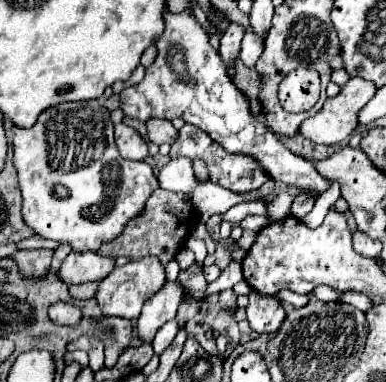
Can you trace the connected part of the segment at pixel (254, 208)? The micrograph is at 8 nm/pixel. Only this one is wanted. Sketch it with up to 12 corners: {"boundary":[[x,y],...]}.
{"boundary":[[260,200],[236,204],[221,217],[236,223],[248,215],[268,217]]}

